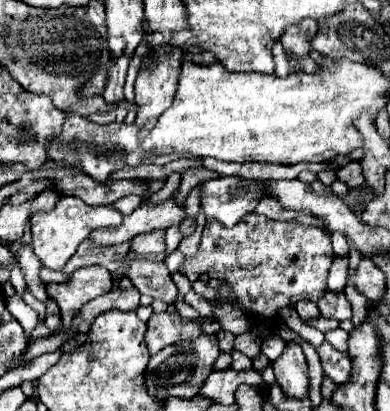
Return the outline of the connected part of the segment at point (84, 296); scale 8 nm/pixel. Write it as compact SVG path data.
M103 266L79 268L71 274L73 278L65 284L49 284L47 294L59 304L63 316L63 328L73 326L73 318L81 306L113 288L113 276Z

